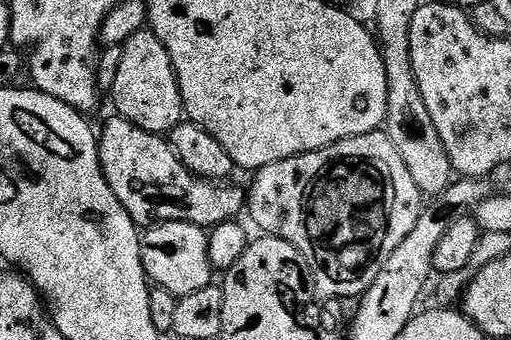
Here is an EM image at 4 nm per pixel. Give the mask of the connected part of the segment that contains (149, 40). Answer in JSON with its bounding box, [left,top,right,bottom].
[109,27,185,134]

